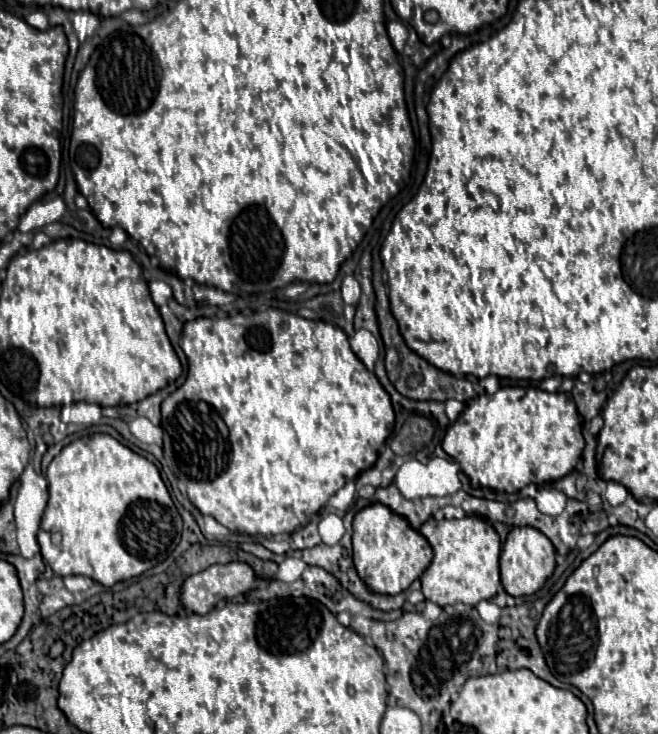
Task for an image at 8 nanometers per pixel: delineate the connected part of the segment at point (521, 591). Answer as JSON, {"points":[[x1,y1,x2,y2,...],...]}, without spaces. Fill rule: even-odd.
{"points":[[516,526,508,532,500,554,500,578,508,594,512,596,534,594,554,572,554,566,556,566,556,550,540,530,532,526]]}

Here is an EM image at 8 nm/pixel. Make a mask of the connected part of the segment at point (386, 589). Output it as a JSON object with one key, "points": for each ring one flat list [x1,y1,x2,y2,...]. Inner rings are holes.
{"points":[[374,502,356,512,352,522,354,566,370,590,380,594,398,594,406,590,432,562,430,542,416,532,408,520,388,506]]}

